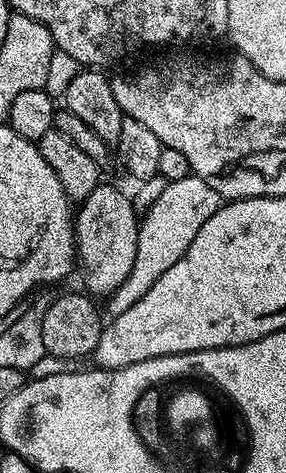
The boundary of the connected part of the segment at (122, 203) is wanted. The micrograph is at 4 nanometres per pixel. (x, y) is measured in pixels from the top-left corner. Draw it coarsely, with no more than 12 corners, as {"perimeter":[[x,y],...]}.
{"perimeter":[[96,186],[74,214],[78,266],[93,295],[130,276],[133,199]]}

